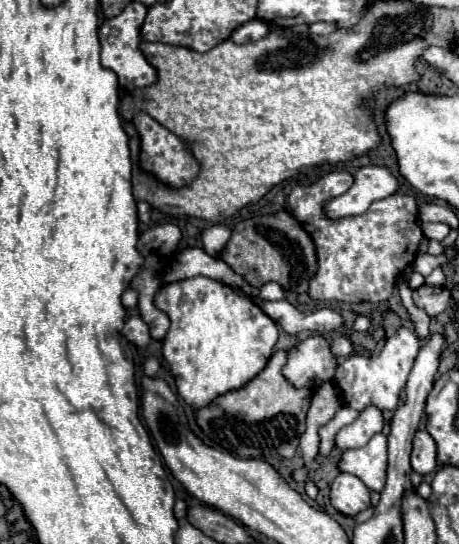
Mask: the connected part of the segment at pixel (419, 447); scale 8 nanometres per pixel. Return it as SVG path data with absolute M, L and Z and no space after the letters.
M417 431L413 437L413 451L411 451L411 467L421 475L429 475L437 467L437 449L435 441L427 431Z

